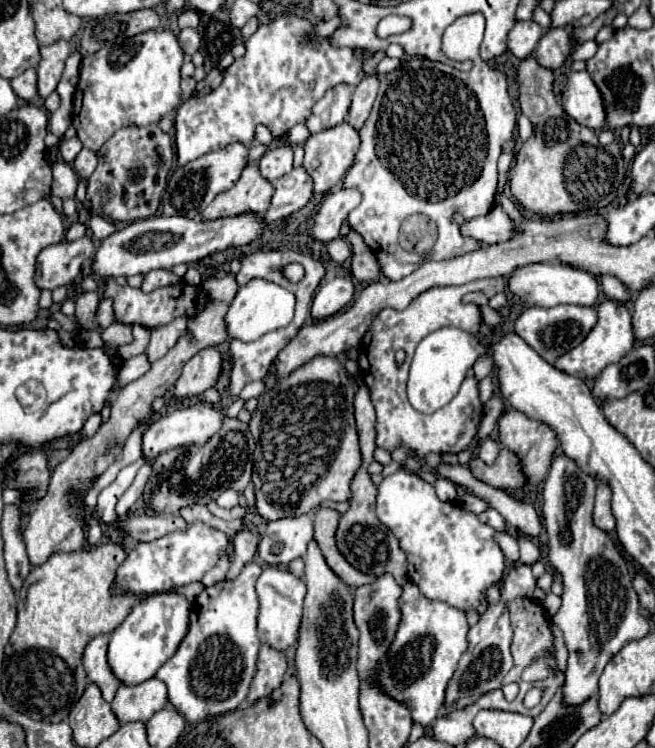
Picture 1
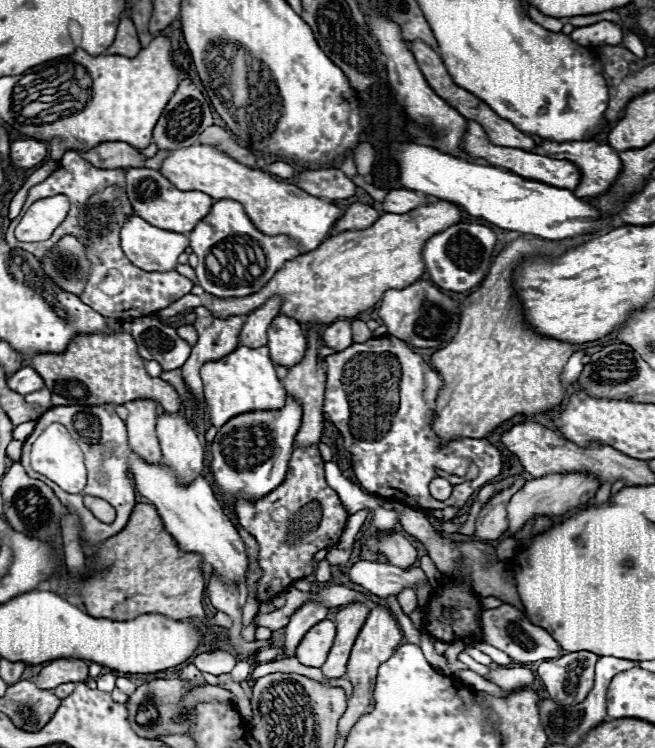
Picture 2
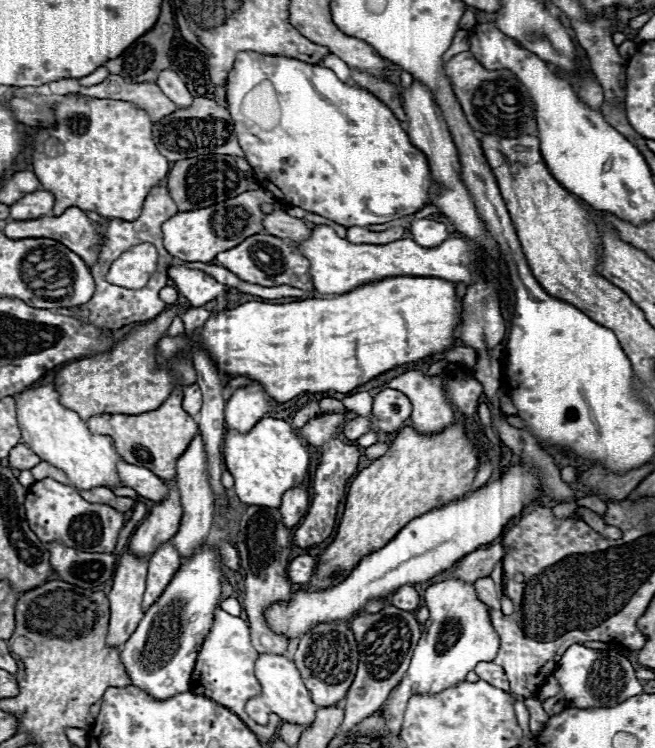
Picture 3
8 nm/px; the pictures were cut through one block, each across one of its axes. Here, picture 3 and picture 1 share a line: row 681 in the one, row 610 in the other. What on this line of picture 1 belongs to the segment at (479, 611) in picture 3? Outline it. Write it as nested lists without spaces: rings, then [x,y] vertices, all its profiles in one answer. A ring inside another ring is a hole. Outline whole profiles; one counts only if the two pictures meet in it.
[[[414,582],[404,584],[400,598],[402,620],[392,642],[392,652],[380,660],[380,684],[388,688],[388,694],[396,700],[404,700],[410,706],[412,718],[422,726],[430,726],[446,698],[446,688],[452,674],[458,668],[460,656],[468,650],[468,620],[466,612],[450,606],[442,600],[428,600],[422,596]]]

